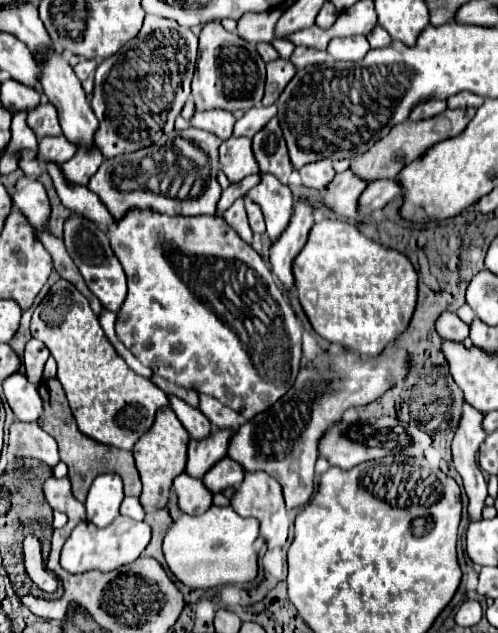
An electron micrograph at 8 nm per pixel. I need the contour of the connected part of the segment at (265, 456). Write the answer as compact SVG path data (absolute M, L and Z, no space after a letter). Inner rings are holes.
M386 350L378 358L360 358L352 352L338 356L320 354L314 358L312 368L304 368L298 374L294 388L278 404L240 426L238 434L230 440L228 456L242 464L244 470L264 470L276 478L282 484L288 510L304 506L314 490L314 462L322 434L342 418L344 410L380 398L406 372L408 362L404 352Z

